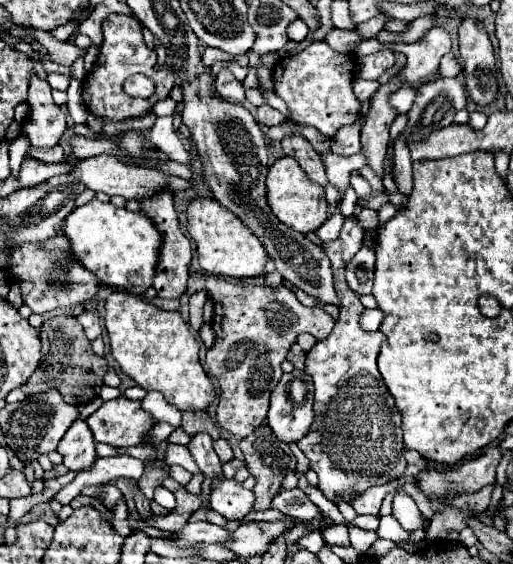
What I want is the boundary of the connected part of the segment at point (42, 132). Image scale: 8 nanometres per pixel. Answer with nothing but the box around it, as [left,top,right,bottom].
[21,73,67,147]

